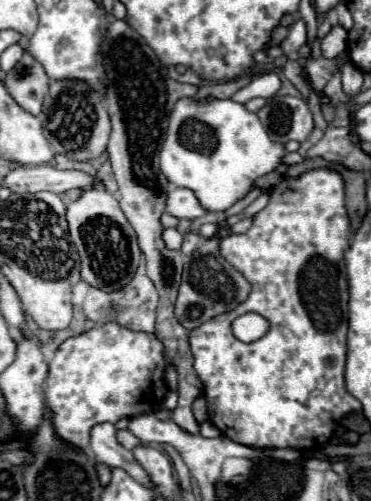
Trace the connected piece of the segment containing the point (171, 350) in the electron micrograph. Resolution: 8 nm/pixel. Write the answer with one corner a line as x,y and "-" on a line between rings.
115,20
107,24
105,38
101,42
101,64
105,68
105,88
101,88
101,92
105,96
107,112
111,116
113,126
107,144
107,154
119,184
119,204
129,224
137,232
139,248
147,260
147,274
159,292
155,336
165,346
167,364
175,366
179,374
179,404
173,410
171,420
185,432
197,434
197,420
191,414
191,404
197,396
203,394
203,384
197,372
193,370
189,332
173,314
177,288
181,282
183,258
181,252
165,248
161,240
163,228
159,224
159,216
165,210
165,196
169,188
169,180
159,170
159,150
165,142
167,122
175,108
175,102
193,96
197,88
171,80
165,66
157,60
149,44
145,44
145,40
141,40
141,36
137,36
137,32
133,32
125,20

